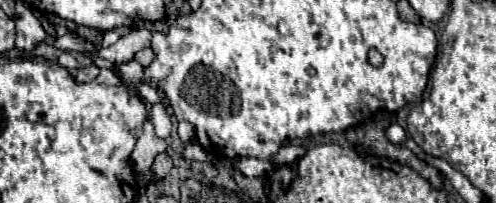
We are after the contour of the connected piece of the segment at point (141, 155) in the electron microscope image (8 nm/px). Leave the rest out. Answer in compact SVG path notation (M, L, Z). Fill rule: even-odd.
M150 121L144 123L144 133L142 137L138 139L134 151L132 151L132 163L134 163L134 169L138 173L144 175L146 183L156 183L154 179L154 173L152 173L152 163L156 159L158 153L164 153L168 149L168 143L158 139L156 133L154 133L154 127Z

